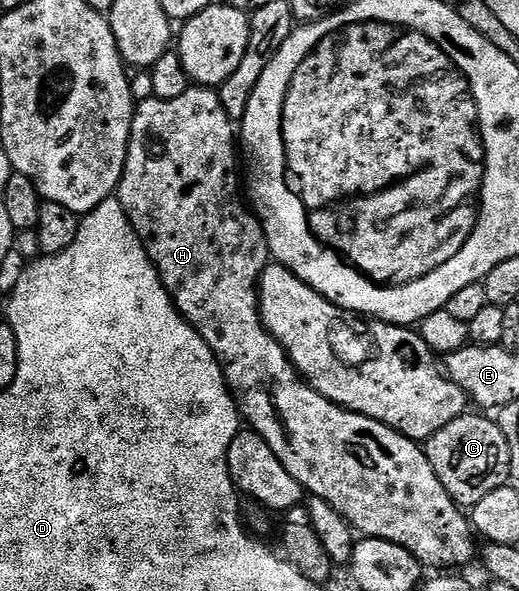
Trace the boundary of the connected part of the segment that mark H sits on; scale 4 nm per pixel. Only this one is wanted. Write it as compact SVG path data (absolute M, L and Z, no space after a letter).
M192 85L185 92L181 92L181 96L173 96L173 100L161 100L154 96L147 96L144 102L142 99L135 107L127 159L117 191L119 207L127 214L127 219L131 221L131 227L135 229L136 236L143 241L147 255L150 256L151 262L157 268L159 278L163 281L163 286L167 289L168 294L171 295L176 310L183 315L184 320L195 327L195 331L203 337L205 344L209 344L215 357L221 360L223 376L227 380L227 389L231 391L235 405L239 407L242 421L256 434L263 437L265 444L269 444L269 448L273 448L273 456L277 456L277 460L281 460L281 464L285 464L285 472L289 472L289 476L293 476L293 480L297 480L297 484L301 484L308 495L333 504L333 508L337 508L337 512L341 512L343 519L351 523L360 535L389 540L393 544L401 544L401 548L413 552L415 559L423 563L424 567L469 565L471 557L474 554L476 557L477 554L477 546L475 550L476 535L473 533L468 515L453 501L449 492L445 492L441 480L437 480L437 472L433 472L433 464L429 464L426 449L411 438L406 438L405 435L397 433L393 428L389 428L372 418L354 414L351 410L345 410L342 406L338 406L335 402L331 402L325 396L317 393L312 386L304 382L303 377L300 376L294 364L289 360L287 353L281 348L279 341L265 328L262 318L259 317L259 281L269 264L267 237L259 219L245 205L245 198L241 193L241 174L240 171L239 174L235 171L235 150L237 154L237 126L225 112L219 99L218 89L210 86Z

